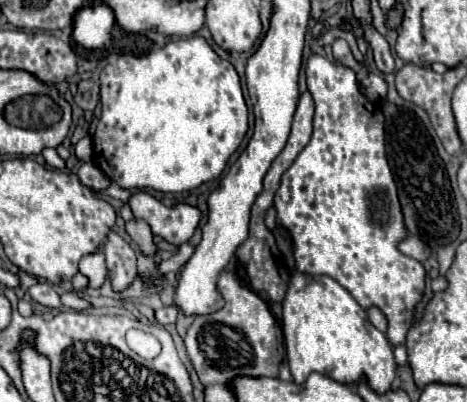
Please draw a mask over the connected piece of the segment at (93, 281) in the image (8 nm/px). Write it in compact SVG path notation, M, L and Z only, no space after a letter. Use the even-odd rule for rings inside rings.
M103 248L97 250L93 256L85 256L79 262L79 272L87 276L89 288L99 288L107 280L107 266L105 266L105 256Z

